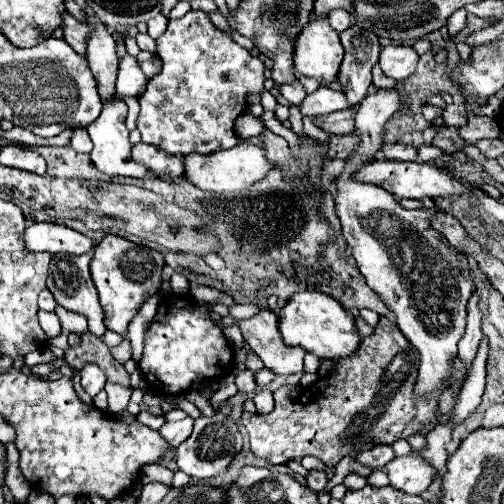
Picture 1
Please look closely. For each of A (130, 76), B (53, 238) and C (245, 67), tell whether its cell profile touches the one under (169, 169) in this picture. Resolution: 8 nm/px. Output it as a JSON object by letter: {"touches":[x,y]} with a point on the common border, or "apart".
{"A":"apart","B":"apart","C":{"touches":[161,148]}}

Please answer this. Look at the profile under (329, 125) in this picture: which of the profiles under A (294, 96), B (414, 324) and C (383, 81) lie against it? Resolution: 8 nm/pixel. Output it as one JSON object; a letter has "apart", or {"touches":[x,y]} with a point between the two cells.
{"A":"apart","B":{"touches":[354,120]},"C":"apart"}

